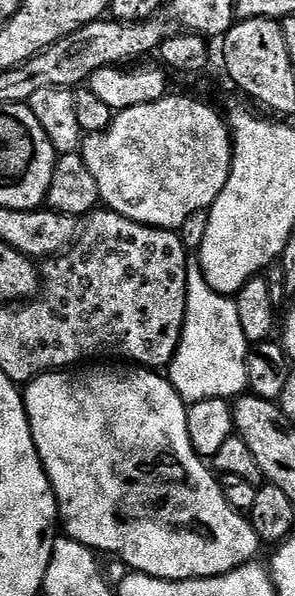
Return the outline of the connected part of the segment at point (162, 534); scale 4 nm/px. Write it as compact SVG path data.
M93 362L88 366L74 367L72 370L44 372L24 385L23 399L37 453L45 466L45 473L53 484L53 493L57 496L59 520L63 525L64 535L70 540L78 540L97 554L110 552L111 555L118 556L123 563L130 564L133 572L144 572L156 580L204 580L207 576L222 576L258 559L257 551L263 548L263 542L249 525L248 519L225 500L225 491L218 477L191 446L187 434L186 401L181 399L181 395L160 371L130 366L125 362Z

